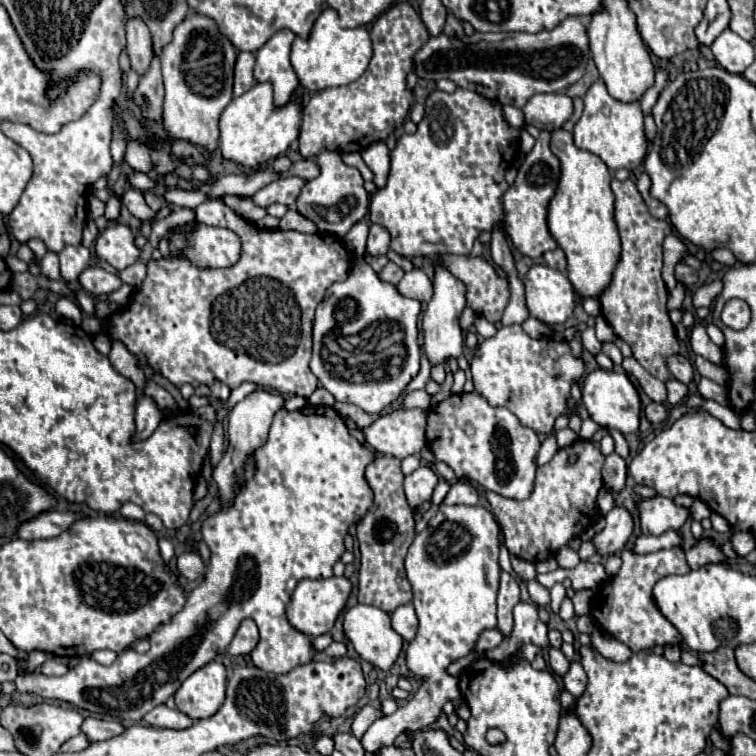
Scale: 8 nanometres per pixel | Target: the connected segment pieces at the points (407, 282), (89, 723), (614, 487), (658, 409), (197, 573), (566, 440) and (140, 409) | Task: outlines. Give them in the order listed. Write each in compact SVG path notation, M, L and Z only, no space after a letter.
M412 268L410 272L404 274L404 278L398 282L396 290L406 296L406 298L420 298L422 304L426 304L432 296L432 288L430 288L430 278L420 270L420 268Z
M86 718L84 724L82 724L82 732L88 734L88 738L92 742L98 742L98 740L108 740L108 738L114 738L118 734L122 734L126 730L126 726L118 720L98 720L98 718Z
M617 453L606 456L602 468L604 486L612 492L620 492L626 486L626 476L628 476L628 467L625 459Z
M650 402L650 404L644 408L644 414L646 414L648 422L652 422L652 424L660 424L660 422L664 422L664 420L668 418L666 408L664 408L662 404L656 404L656 402Z
M184 552L178 556L178 562L176 562L176 568L182 576L186 576L188 580L196 580L196 578L202 578L204 572L206 572L206 566L202 562L202 558L194 552Z
M568 426L566 428L562 428L560 432L556 432L556 440L558 440L558 446L560 448L564 448L564 446L570 446L574 440L576 440L578 434L574 432L574 430L570 430Z
M142 396L136 406L136 440L146 440L160 424L162 410L150 396Z

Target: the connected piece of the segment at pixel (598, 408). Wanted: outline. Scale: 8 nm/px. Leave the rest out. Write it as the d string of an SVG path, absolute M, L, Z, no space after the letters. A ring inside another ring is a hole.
M596 368L594 372L590 372L582 384L582 404L586 406L590 418L600 426L616 428L622 434L632 434L638 430L640 396L626 374L618 374L618 372L604 370L604 368Z

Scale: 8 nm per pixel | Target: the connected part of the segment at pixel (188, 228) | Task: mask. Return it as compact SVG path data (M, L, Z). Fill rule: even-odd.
M188 222L182 224L178 228L172 228L170 232L180 230L184 234L186 246L182 250L182 256L186 260L190 260L194 266L198 268L230 268L240 260L240 252L242 252L242 242L238 238L238 234L234 234L228 228L220 228L220 226L206 226L202 222Z

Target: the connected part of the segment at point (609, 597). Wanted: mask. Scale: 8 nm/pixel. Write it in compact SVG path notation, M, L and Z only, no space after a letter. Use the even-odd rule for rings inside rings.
M670 548L650 554L636 554L632 550L624 550L620 572L614 578L610 578L606 586L598 591L599 594L592 600L590 616L604 632L624 642L632 652L650 650L658 644L678 646L682 644L682 634L658 610L652 596L652 588L664 576L686 572L690 572L690 566L686 564L682 548Z

